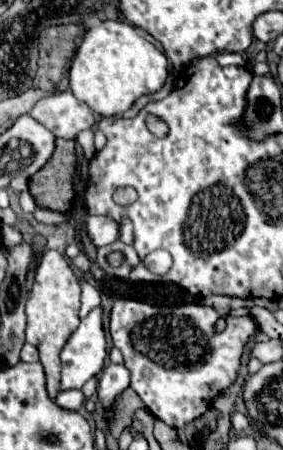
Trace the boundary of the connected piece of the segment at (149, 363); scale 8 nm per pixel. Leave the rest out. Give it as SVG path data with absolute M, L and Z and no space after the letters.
M113 299L109 333L113 345L123 353L125 365L131 371L131 387L137 391L147 409L169 427L181 429L193 419L201 417L211 405L211 399L235 381L243 345L257 331L257 323L253 321L253 317L227 317L227 329L221 335L213 335L217 317L217 311L207 305L155 307L135 299Z

